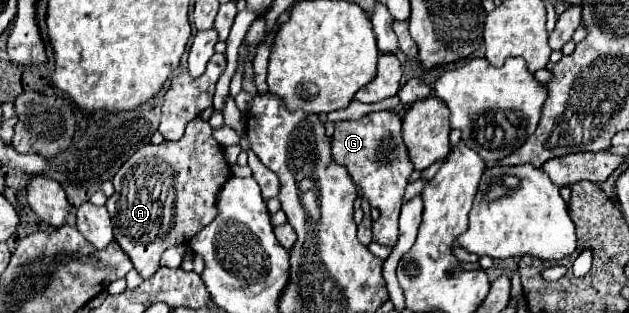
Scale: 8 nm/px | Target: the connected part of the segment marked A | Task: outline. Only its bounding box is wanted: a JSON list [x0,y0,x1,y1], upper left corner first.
[107,118,231,278]

